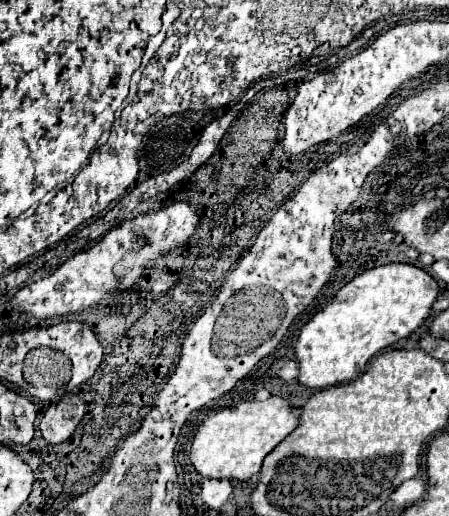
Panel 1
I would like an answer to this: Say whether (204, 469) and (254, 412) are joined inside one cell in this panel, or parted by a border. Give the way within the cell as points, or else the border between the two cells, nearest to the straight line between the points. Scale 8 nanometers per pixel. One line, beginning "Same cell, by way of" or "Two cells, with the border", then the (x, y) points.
Same cell, by way of (238, 436)

